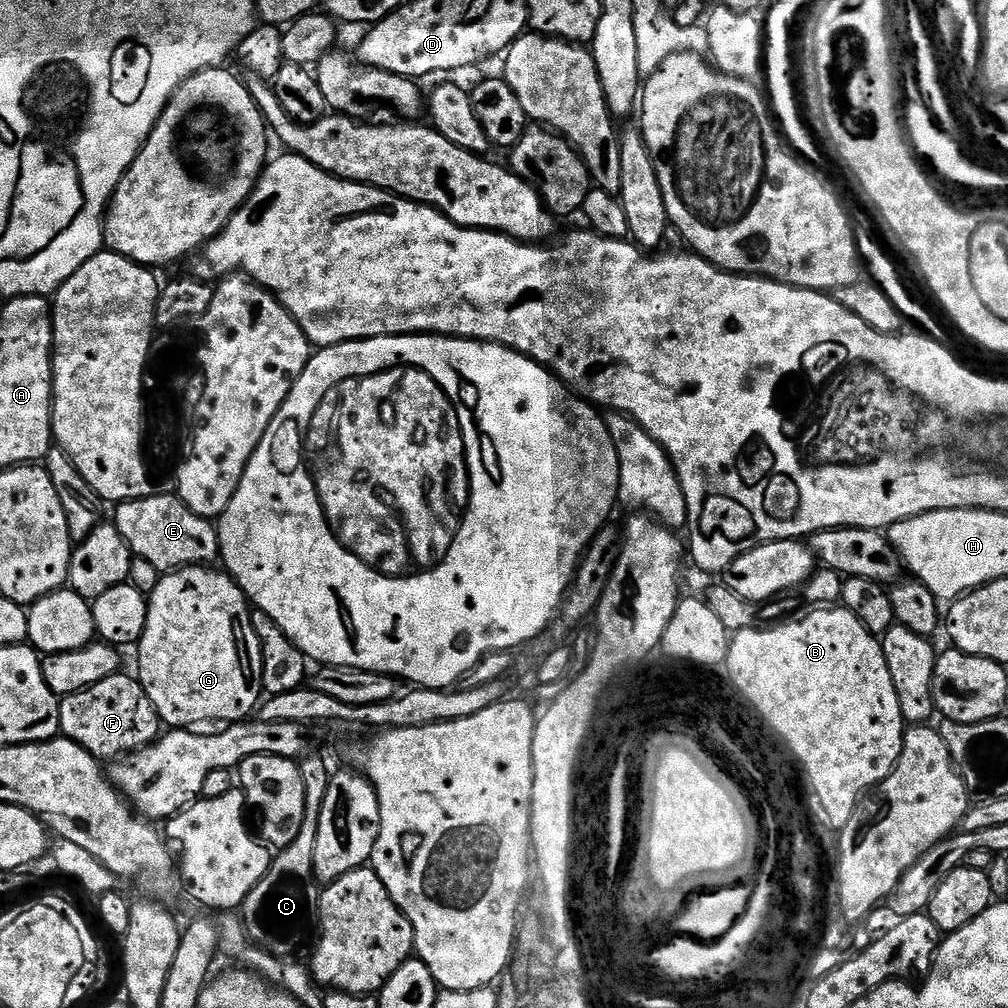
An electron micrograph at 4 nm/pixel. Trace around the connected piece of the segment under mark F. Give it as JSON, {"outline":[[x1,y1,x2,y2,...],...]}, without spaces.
{"outline":[[117,674,110,678,102,678,102,682,78,694,65,696,60,702,60,730,63,739,74,741,101,762,112,762,125,754,139,752,141,748,156,743,162,732,161,718,154,710,150,698,146,698,146,690,142,690,139,679,132,674,124,675]]}

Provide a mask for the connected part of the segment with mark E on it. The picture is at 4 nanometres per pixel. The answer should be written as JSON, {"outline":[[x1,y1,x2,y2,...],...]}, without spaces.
{"outline":[[153,494,137,500,126,500,115,505,114,523,118,534,127,542,137,560,150,562,162,574,177,568,208,566,220,555,220,533,209,517,194,514,184,505,179,495]]}

